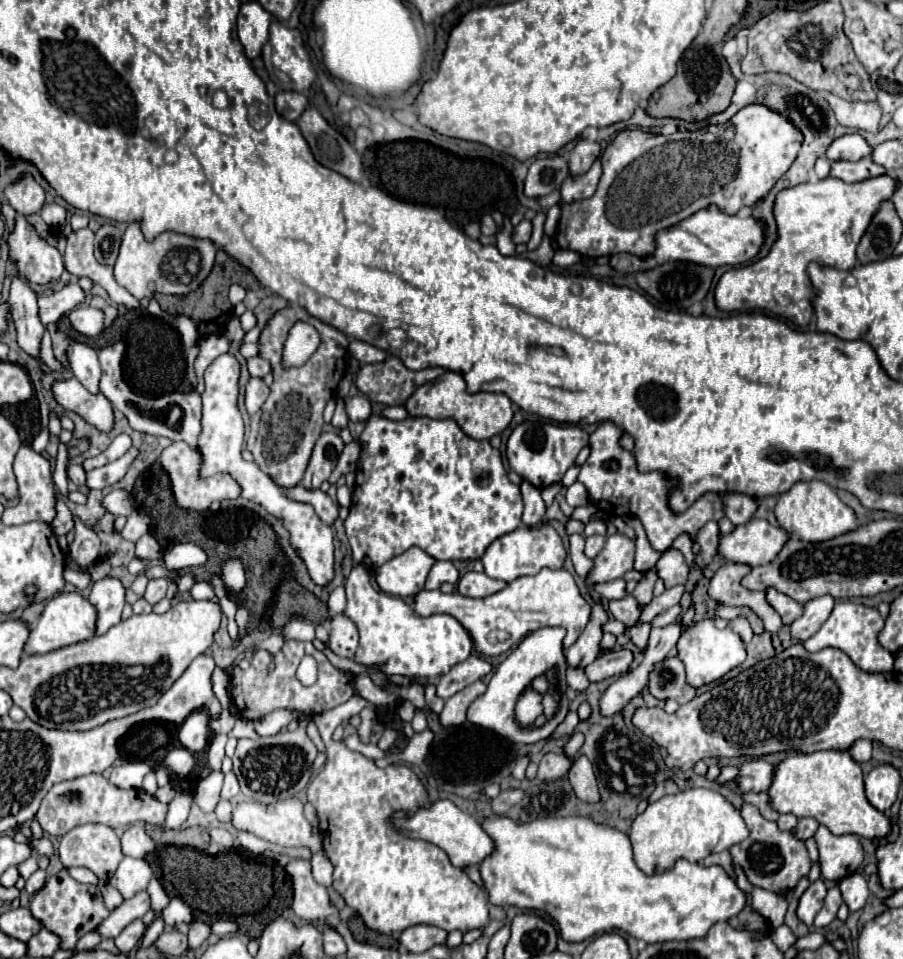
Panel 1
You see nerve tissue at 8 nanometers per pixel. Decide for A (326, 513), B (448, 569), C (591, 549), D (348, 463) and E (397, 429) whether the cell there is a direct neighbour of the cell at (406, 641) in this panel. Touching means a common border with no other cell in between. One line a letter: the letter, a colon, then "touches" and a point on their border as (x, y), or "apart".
A: apart
B: apart
C: apart
D: apart
E: touches (365, 566)

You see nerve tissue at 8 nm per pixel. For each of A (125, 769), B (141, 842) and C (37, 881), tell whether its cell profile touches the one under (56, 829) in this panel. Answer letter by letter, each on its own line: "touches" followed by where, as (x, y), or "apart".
A: touches (119, 786)
B: touches (134, 823)
C: apart

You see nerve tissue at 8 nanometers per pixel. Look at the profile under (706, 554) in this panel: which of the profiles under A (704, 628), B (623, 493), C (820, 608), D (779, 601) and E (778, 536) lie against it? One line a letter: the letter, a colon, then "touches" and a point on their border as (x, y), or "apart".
A: apart
B: touches (702, 526)
C: apart
D: apart
E: touches (719, 545)

